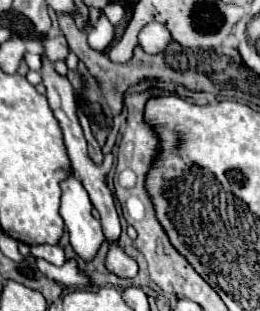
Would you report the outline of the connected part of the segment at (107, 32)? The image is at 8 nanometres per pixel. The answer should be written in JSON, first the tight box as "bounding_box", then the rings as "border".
{"bounding_box":[87,16,113,52],"border":[[[101,16],[99,18],[99,22],[95,24],[95,28],[87,34],[87,42],[89,42],[89,46],[93,48],[93,50],[99,50],[99,52],[103,52],[109,44],[111,44],[111,40],[113,40],[113,24],[107,20],[107,16]]]}

